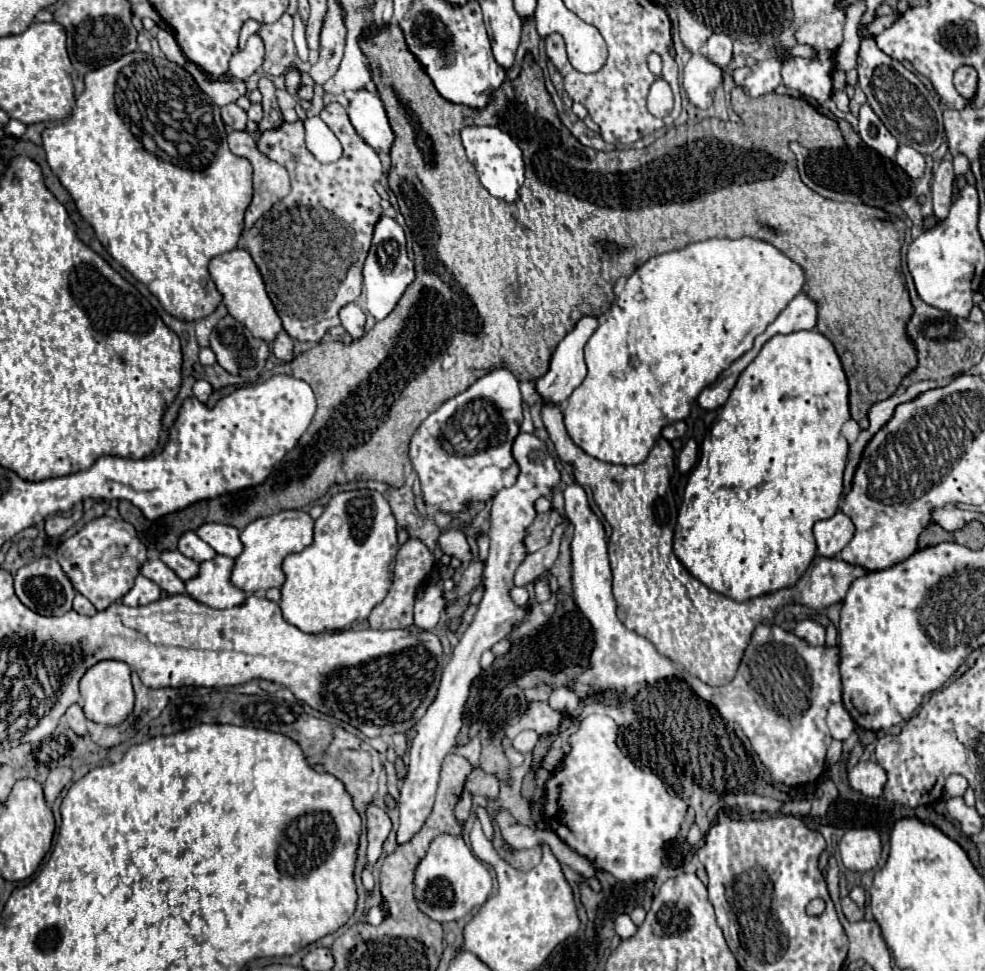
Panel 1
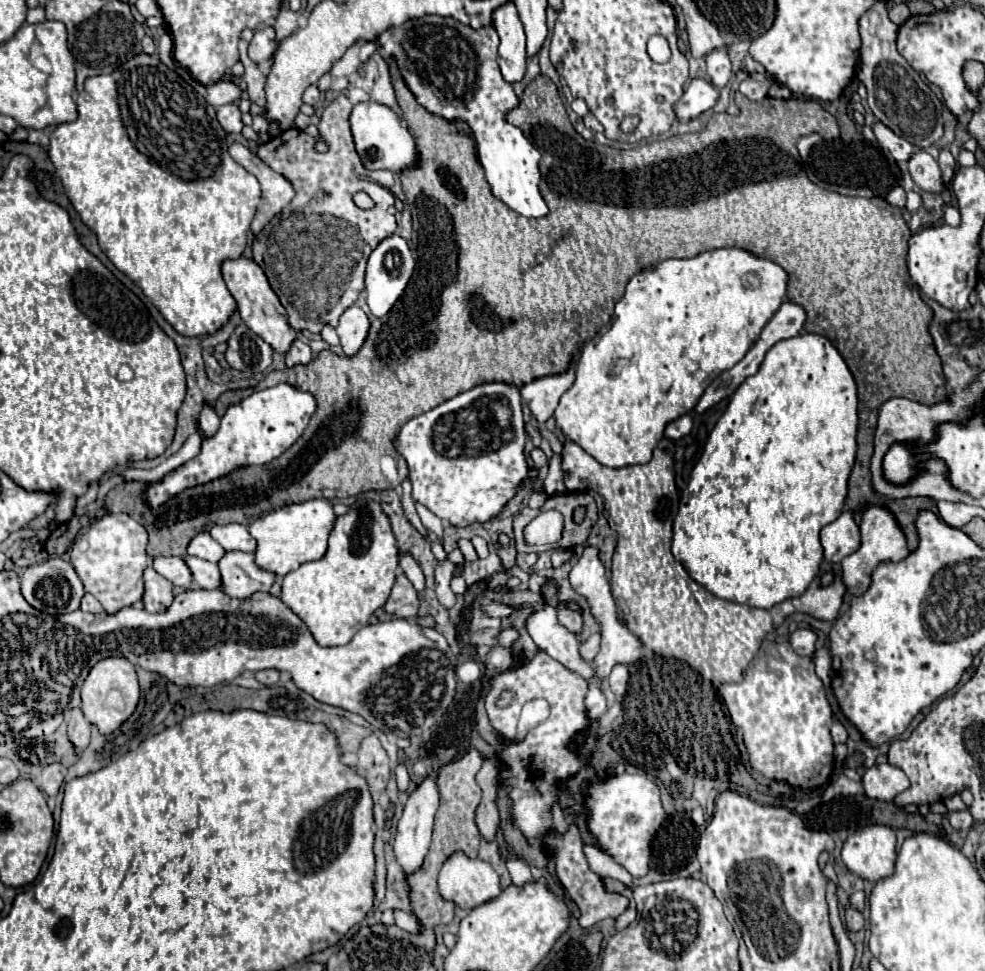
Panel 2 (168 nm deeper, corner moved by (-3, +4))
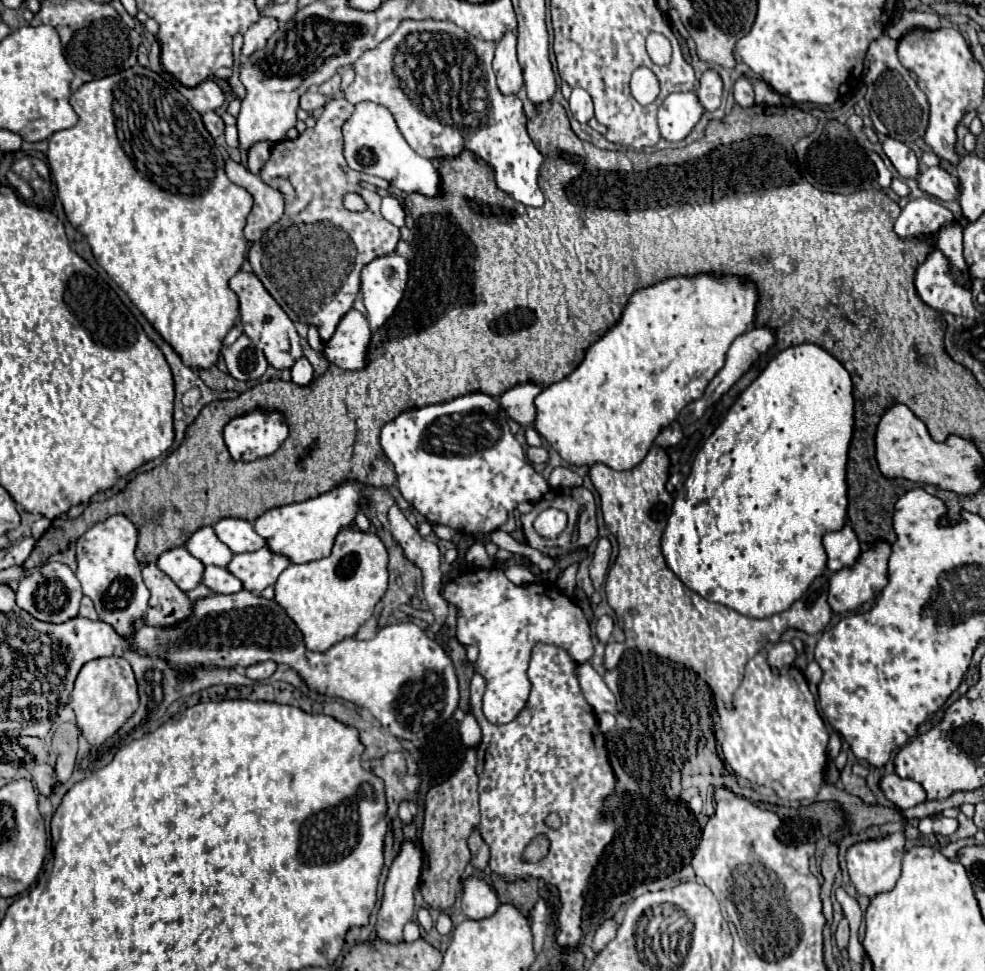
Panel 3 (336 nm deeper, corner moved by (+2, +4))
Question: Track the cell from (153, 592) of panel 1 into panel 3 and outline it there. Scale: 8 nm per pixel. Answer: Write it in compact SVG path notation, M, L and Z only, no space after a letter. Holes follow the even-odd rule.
M156 563L144 565L142 577L150 591L150 605L146 611L148 625L172 625L188 615L192 601L156 567Z

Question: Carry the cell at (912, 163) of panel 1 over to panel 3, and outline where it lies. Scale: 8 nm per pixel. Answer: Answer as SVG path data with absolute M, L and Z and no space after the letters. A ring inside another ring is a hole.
M922 167L918 173L918 187L940 201L952 201L958 195L958 179L942 167Z

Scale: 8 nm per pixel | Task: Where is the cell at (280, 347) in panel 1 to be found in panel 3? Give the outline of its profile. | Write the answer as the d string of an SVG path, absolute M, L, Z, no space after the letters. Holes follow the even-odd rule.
M300 357L300 359L292 365L290 377L292 377L292 381L294 381L296 385L308 385L308 383L312 381L314 369L312 369L312 365L308 363L306 357Z

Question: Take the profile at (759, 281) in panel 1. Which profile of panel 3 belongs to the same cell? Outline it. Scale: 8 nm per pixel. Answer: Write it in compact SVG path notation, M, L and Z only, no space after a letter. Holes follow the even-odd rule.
M696 273L692 277L668 277L668 279L662 279L650 287L644 287L644 289L638 289L630 295L620 319L616 321L614 327L610 327L596 343L592 343L588 349L586 349L586 355L582 359L582 363L562 381L558 383L552 383L548 385L538 397L536 397L536 421L534 421L534 427L536 431L546 437L546 441L550 443L552 449L556 449L560 453L560 457L568 463L574 463L574 465L594 465L594 463L604 463L616 471L626 471L626 469L632 469L634 465L638 465L650 451L656 435L660 433L660 429L664 429L668 423L672 423L678 413L692 401L700 399L706 385L710 383L710 379L724 367L724 361L726 361L726 351L730 349L732 341L736 337L740 337L754 321L756 321L756 311L758 311L758 301L760 301L760 293L758 293L758 287L754 281L746 279L746 277L738 277L738 275L714 275L714 273Z

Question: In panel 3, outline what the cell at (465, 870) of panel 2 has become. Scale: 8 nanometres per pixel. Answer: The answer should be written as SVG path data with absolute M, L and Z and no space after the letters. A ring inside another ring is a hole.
M478 875L464 879L462 891L462 911L470 919L484 919L492 915L500 905L496 891Z

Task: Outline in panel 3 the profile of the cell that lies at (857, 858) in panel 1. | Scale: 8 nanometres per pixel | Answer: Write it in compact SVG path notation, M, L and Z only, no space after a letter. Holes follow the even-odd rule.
M888 833L878 839L858 841L846 851L846 865L848 865L850 881L854 883L860 895L866 895L870 899L878 893L890 891L900 877L902 857L904 857L904 833Z

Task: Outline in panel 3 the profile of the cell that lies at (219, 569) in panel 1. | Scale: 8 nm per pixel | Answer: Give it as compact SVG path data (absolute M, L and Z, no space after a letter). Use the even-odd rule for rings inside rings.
M266 547L254 553L234 555L228 563L228 571L242 581L244 589L260 595L268 585L274 585L278 575L288 567L288 559L282 555L272 555Z

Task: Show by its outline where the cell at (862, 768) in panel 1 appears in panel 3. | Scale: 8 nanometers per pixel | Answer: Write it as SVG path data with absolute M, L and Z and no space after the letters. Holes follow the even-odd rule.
M890 773L890 775L882 775L880 777L880 789L882 793L886 795L888 801L892 801L896 807L900 809L908 809L908 807L914 807L918 803L922 803L926 799L924 795L924 789L912 781L912 779L902 779L898 777L896 773Z

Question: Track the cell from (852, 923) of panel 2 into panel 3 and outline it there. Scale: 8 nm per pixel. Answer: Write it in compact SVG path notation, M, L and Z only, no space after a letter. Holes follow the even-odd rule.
M842 917L842 921L838 923L838 927L836 927L836 943L838 943L838 949L844 949L844 947L848 947L848 919L846 917Z

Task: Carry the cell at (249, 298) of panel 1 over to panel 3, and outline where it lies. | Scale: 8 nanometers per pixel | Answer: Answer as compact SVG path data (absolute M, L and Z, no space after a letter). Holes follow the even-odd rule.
M238 271L230 279L230 289L238 295L238 301L240 301L240 321L242 321L244 333L264 351L272 367L290 369L292 363L302 355L300 337L296 333L294 323L288 319L288 315L282 311L282 307L274 301L274 297L266 291L266 287L260 283L260 279L254 273Z

